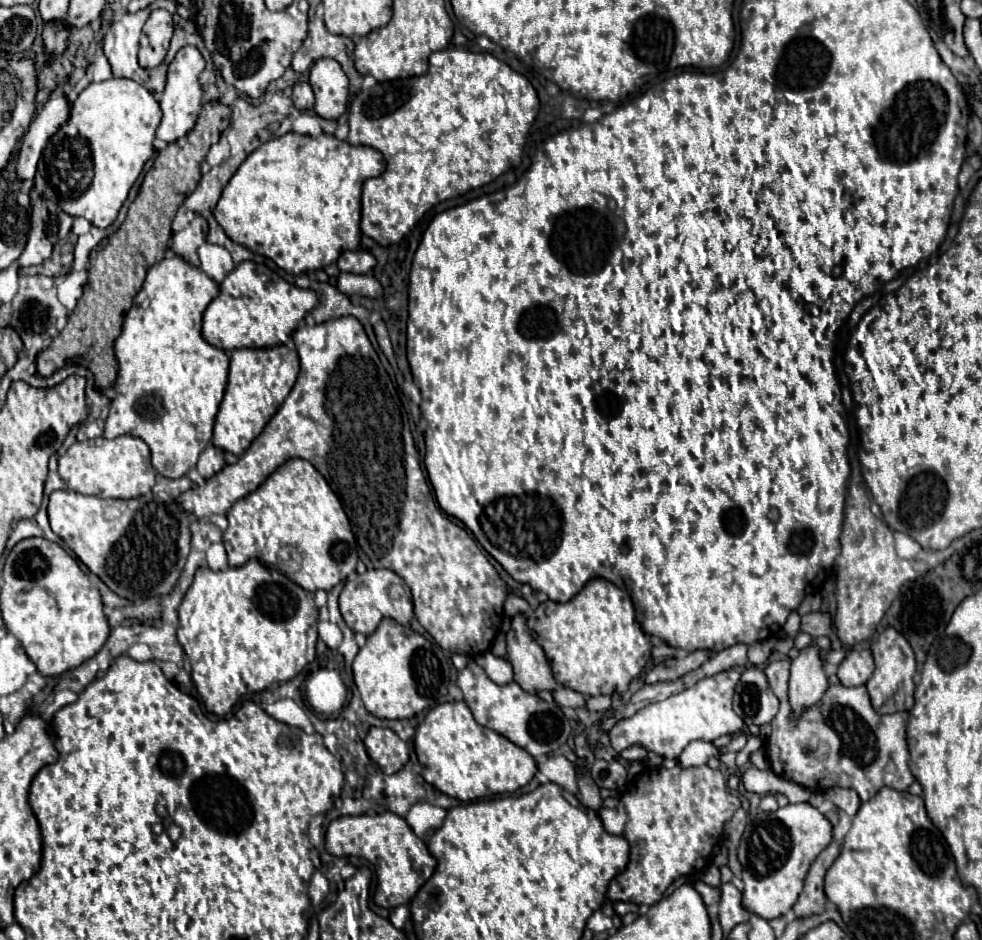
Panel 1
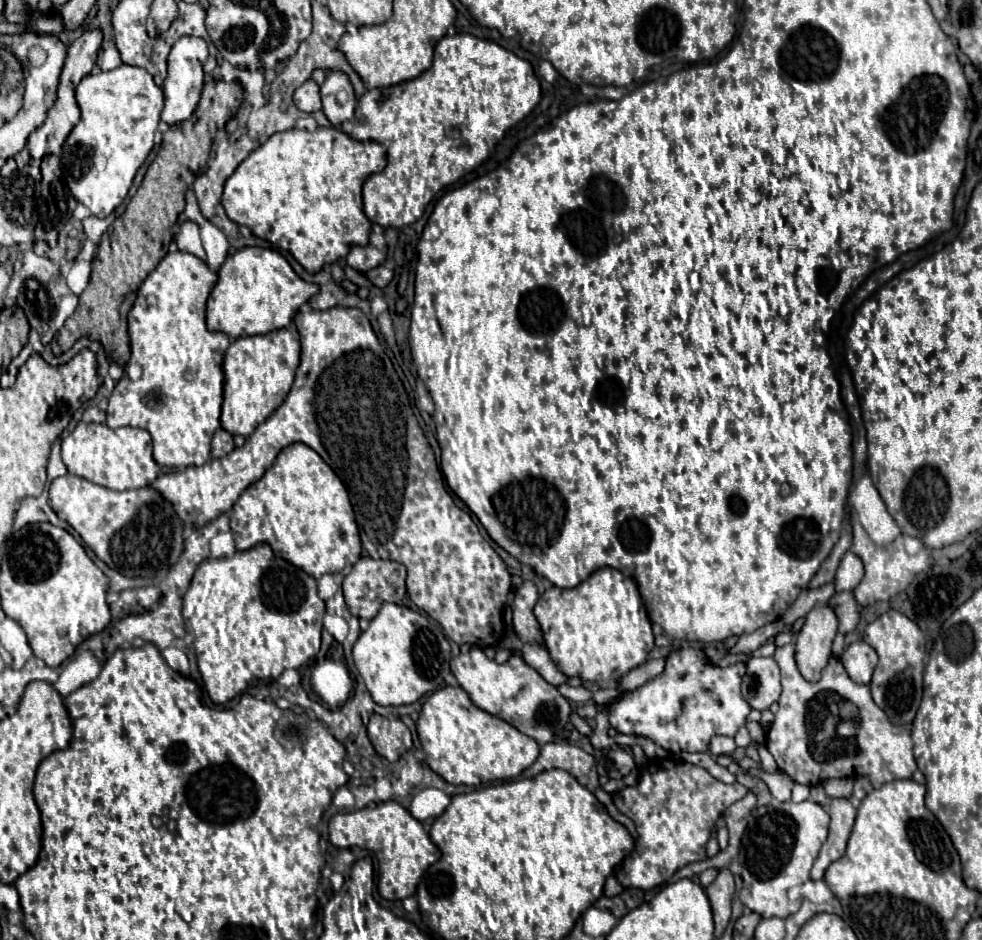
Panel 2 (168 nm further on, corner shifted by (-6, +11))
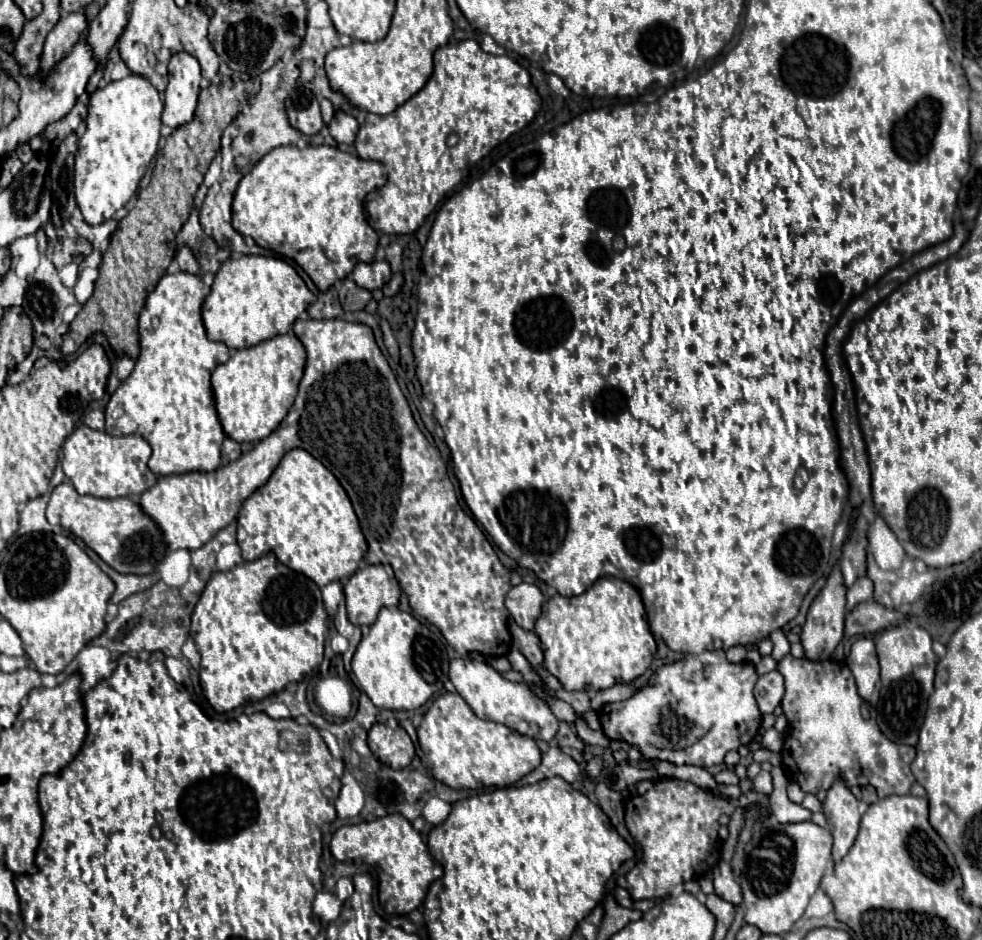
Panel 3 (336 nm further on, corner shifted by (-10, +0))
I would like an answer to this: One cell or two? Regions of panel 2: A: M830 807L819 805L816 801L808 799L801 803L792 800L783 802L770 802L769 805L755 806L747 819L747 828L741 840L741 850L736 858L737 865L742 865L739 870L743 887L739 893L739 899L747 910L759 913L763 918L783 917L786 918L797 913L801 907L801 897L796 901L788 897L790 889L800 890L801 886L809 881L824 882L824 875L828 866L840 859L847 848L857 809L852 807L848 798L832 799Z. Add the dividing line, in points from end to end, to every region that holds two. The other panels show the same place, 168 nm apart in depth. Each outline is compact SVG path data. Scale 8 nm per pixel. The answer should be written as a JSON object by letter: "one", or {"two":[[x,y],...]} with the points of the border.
{"A":{"two":[[826,808],[830,820],[828,832],[809,870],[809,879]]}}

